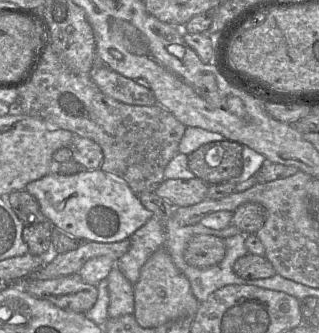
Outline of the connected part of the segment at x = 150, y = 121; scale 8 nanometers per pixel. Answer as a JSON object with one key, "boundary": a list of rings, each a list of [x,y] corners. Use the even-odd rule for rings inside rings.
{"boundary":[[[51,46],[44,52],[29,86],[33,89],[35,99],[37,99],[37,116],[48,124],[97,143],[103,152],[103,161],[99,169],[126,183],[134,193],[154,192],[165,179],[165,168],[179,153],[179,143],[186,129],[186,126],[165,108],[158,104],[139,106],[115,100],[104,94],[90,75],[79,75],[70,71]]]}

